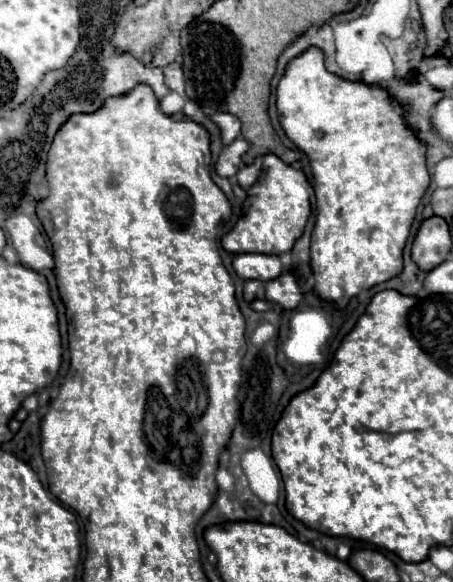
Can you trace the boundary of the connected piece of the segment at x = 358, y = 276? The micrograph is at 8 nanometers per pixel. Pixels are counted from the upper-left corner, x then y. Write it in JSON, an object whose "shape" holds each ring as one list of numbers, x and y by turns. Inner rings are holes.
{"shape":[[312,47,288,63,276,89,276,107,286,137,302,149,314,173,316,225,310,255,316,293,336,307,346,305,362,289,372,289,402,271,402,249,410,235,416,209,430,185,424,143,406,127,402,107,386,89,340,79,324,67,324,55]]}

